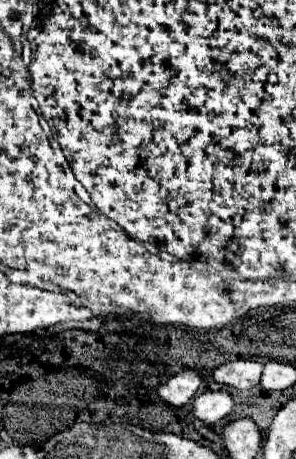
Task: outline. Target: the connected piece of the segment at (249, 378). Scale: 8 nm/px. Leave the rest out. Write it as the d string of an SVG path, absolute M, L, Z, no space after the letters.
M234 360L234 362L226 362L226 364L218 366L212 372L212 378L214 378L214 382L232 386L236 390L250 390L252 386L256 386L260 382L262 368L264 368L264 364L254 362L254 360Z

